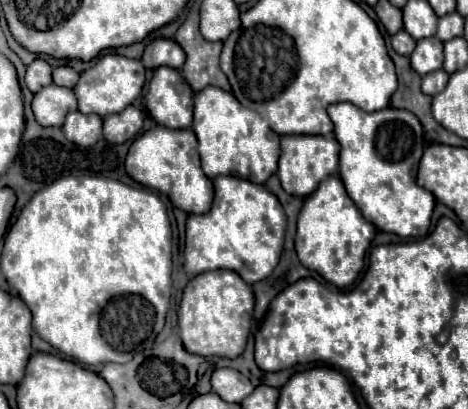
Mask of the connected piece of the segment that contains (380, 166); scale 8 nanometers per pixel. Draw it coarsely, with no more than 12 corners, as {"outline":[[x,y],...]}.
{"outline":[[351,102],[327,114],[339,178],[375,228],[427,236],[417,116]]}

